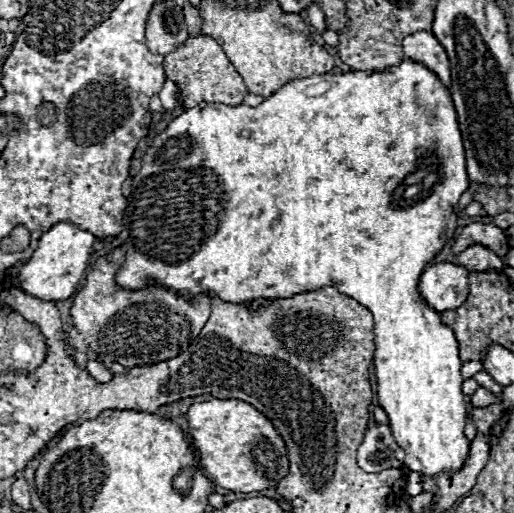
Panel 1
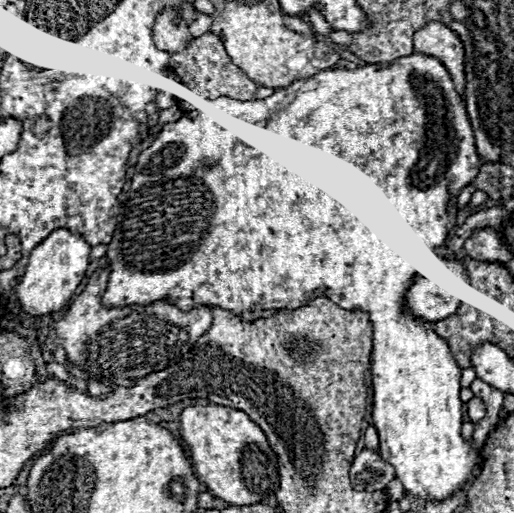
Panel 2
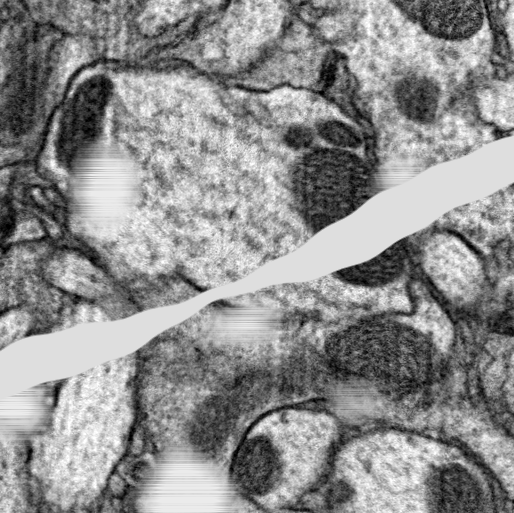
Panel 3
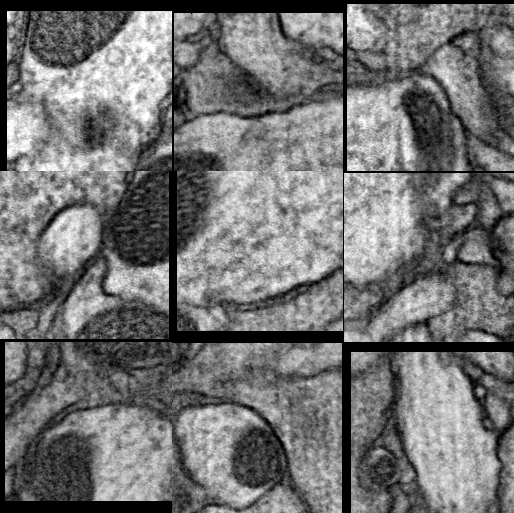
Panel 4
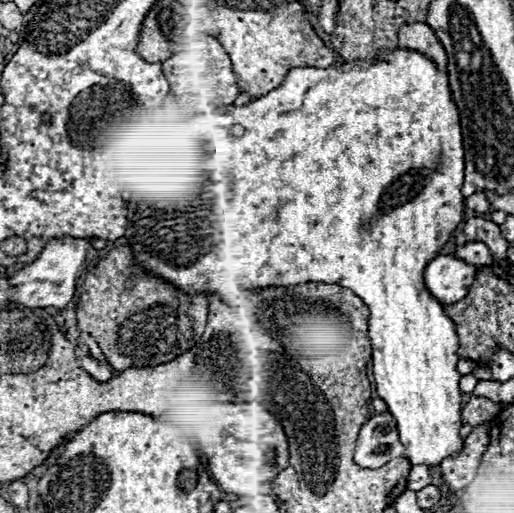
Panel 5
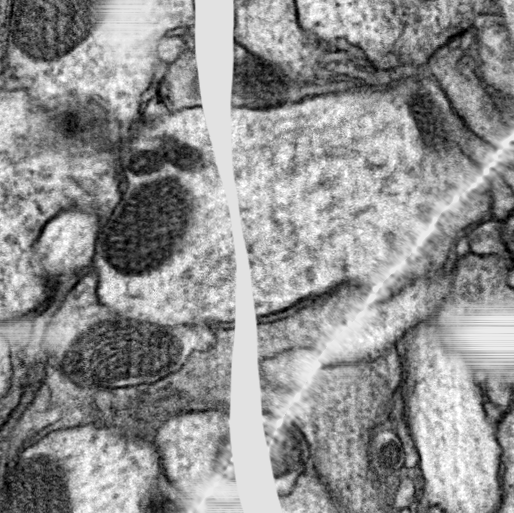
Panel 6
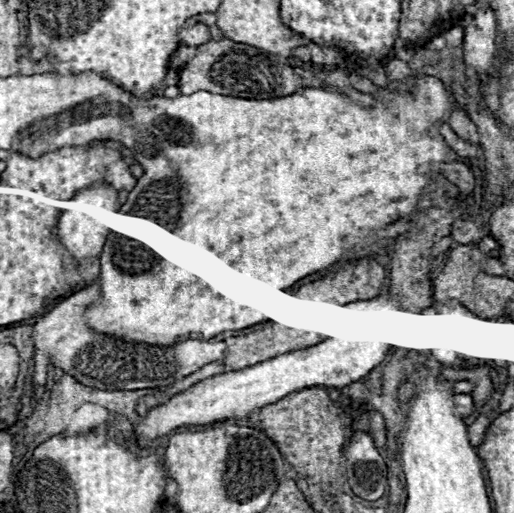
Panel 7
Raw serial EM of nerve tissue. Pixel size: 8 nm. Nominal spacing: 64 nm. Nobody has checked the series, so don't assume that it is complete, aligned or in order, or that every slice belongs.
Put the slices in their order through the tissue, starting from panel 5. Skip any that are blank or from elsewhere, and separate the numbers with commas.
5, 1, 2, 3, 4, 6, 7

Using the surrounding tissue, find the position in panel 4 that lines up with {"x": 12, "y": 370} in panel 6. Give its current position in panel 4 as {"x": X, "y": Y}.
{"x": 28, "y": 351}

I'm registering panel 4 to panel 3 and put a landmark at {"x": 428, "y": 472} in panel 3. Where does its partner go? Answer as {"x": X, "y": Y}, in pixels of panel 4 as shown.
{"x": 98, "y": 440}

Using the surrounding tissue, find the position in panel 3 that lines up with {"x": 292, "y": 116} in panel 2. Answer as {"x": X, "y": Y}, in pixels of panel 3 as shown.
{"x": 221, "y": 113}

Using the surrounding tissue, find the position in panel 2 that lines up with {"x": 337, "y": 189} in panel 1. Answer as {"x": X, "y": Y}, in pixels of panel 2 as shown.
{"x": 328, "y": 205}

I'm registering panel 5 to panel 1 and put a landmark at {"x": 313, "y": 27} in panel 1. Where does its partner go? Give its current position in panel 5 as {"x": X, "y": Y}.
{"x": 313, "y": 21}

